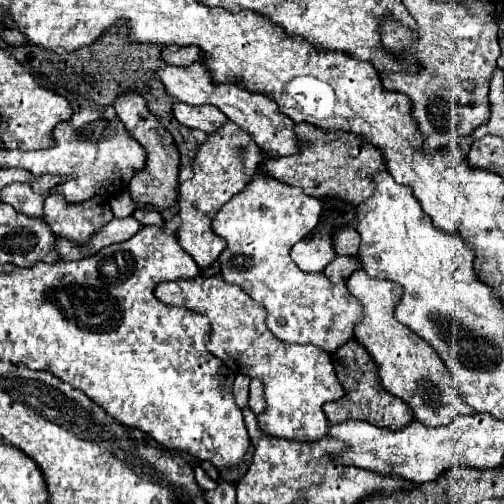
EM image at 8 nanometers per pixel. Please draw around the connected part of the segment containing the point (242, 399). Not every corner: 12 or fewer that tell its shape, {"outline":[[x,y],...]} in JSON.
{"outline":[[237,375],[233,395],[237,407],[249,405],[249,377]]}

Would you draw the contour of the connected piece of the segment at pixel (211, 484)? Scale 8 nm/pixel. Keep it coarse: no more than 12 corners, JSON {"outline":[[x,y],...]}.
{"outline":[[201,467],[195,469],[197,483],[211,491],[217,487],[213,481]]}

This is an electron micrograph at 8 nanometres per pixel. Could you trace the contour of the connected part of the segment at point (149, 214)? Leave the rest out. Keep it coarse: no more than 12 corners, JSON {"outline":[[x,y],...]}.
{"outline":[[135,211],[141,225],[163,227],[163,217],[157,211]]}

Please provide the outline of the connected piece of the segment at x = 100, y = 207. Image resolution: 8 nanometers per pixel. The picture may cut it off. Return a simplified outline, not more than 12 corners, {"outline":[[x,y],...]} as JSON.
{"outline":[[51,193],[43,221],[71,243],[87,243],[113,219],[105,197],[67,203]]}

